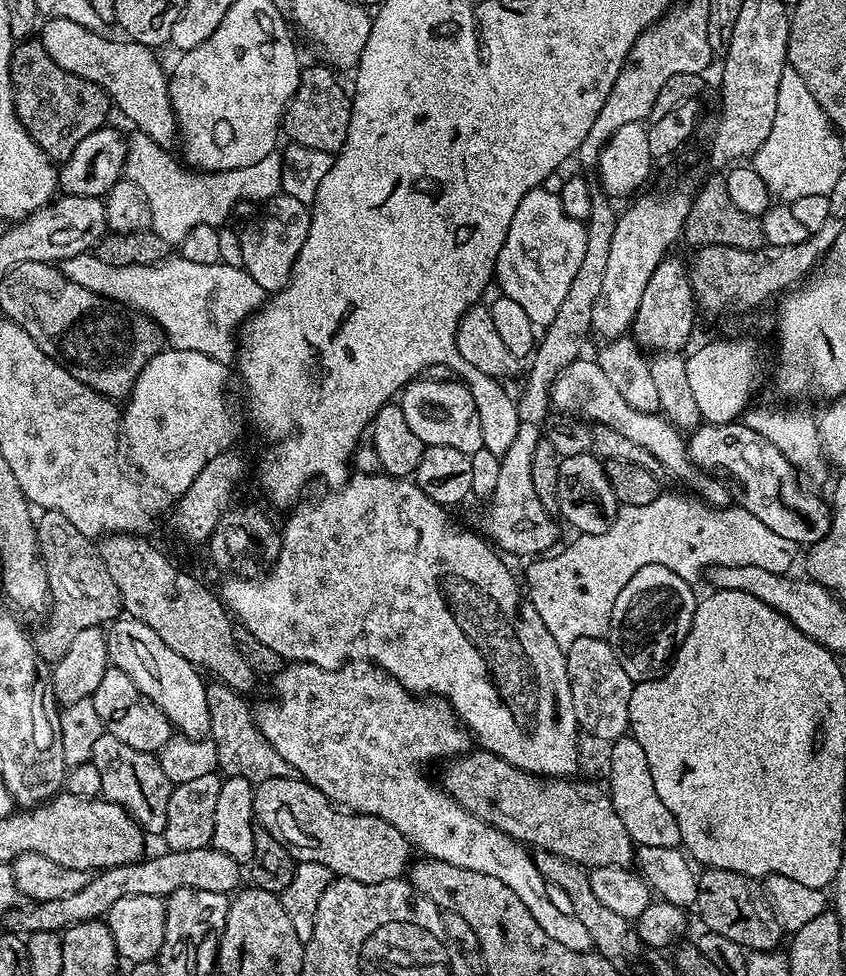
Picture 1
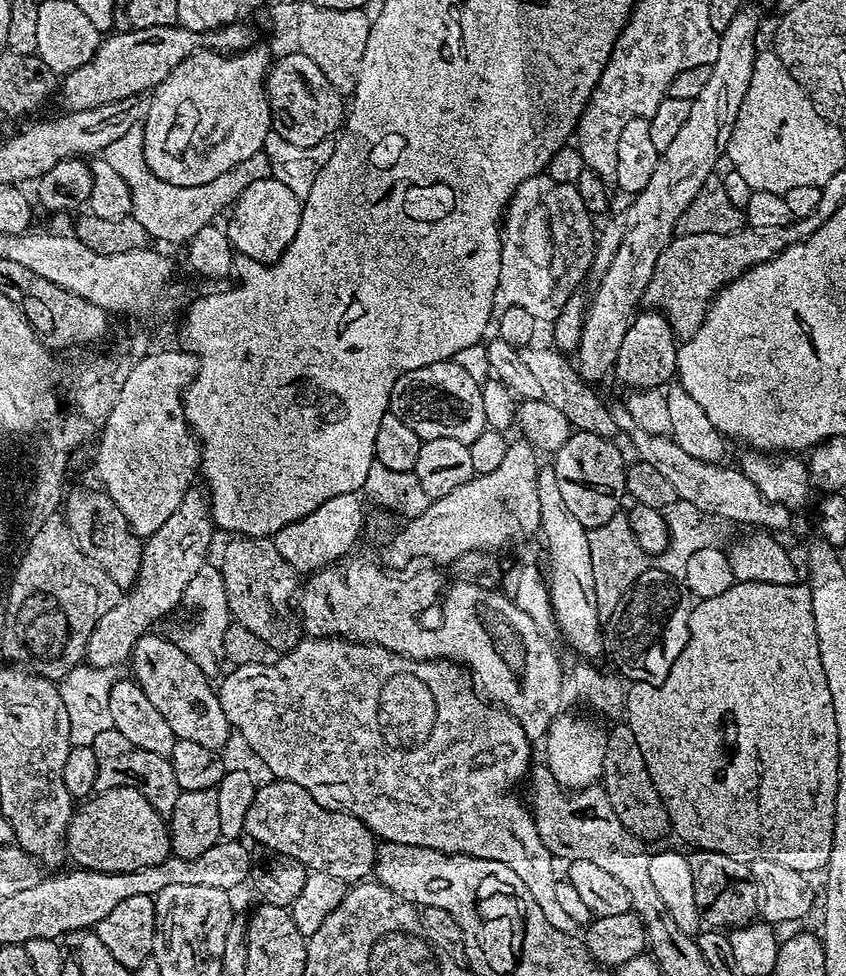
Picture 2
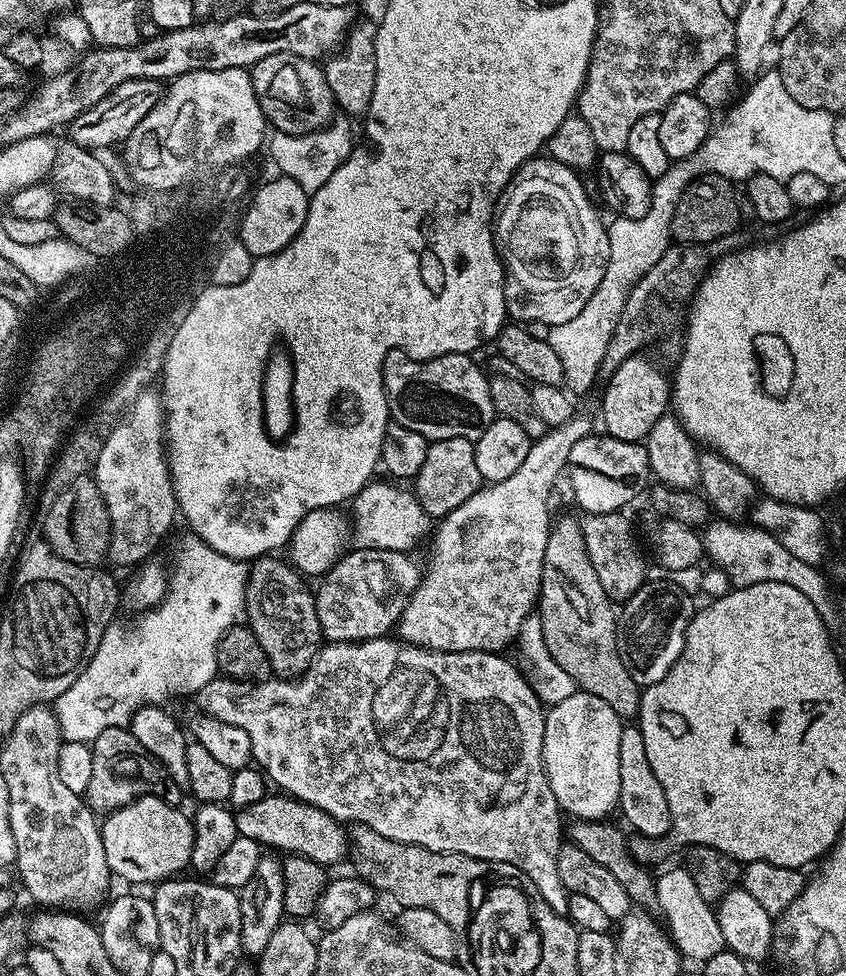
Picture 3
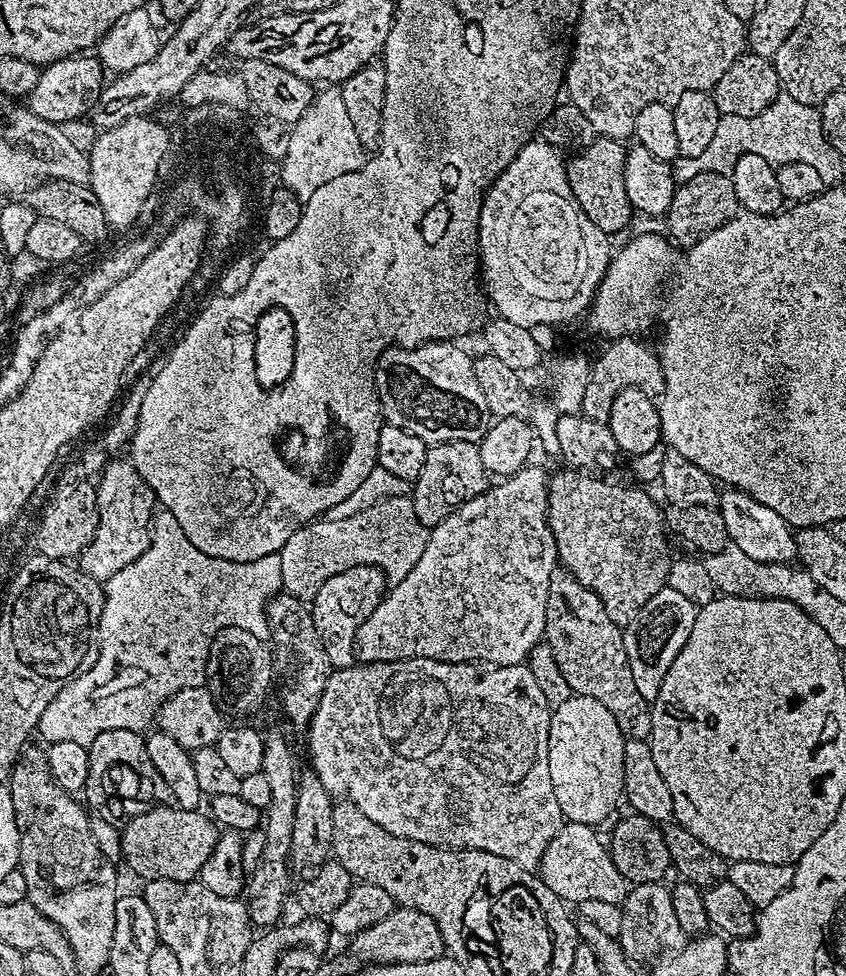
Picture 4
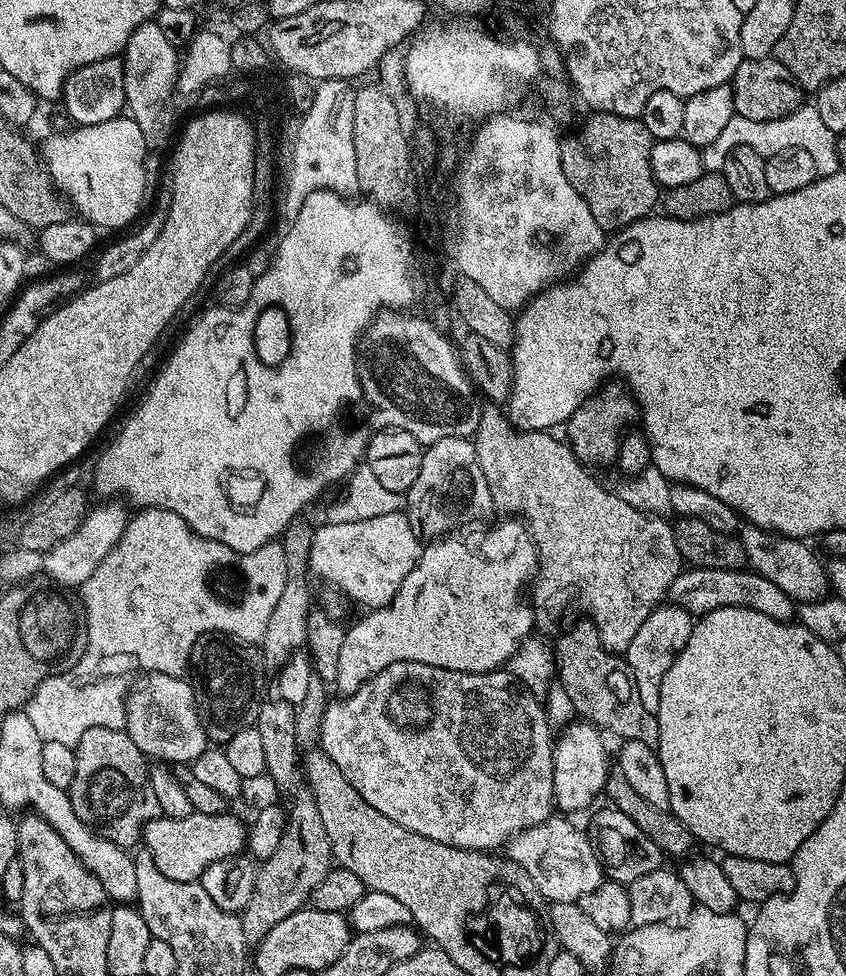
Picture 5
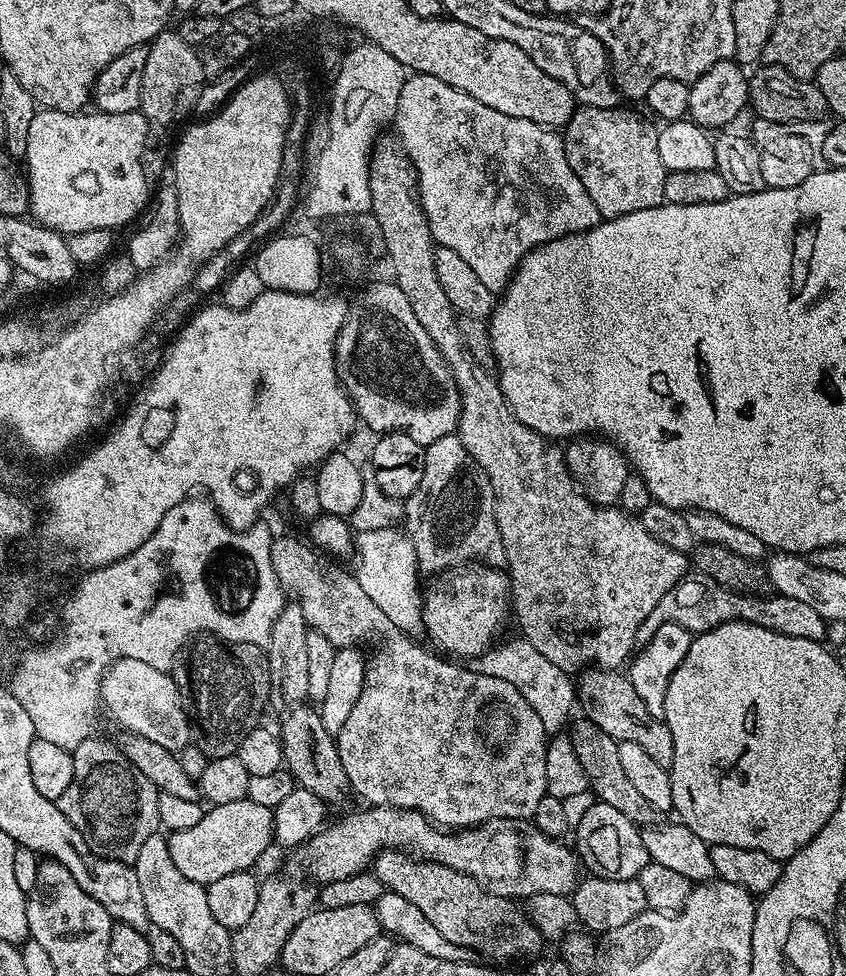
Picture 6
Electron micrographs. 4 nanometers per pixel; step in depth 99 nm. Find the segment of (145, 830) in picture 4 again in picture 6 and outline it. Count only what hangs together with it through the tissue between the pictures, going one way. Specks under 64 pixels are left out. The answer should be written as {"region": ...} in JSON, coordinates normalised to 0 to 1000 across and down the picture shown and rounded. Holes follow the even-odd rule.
{"region":[[[292,818],[247,827],[239,842],[197,858],[201,879],[225,904],[242,908],[267,900],[267,895],[292,893],[317,868],[323,868],[322,839],[323,829]]]}

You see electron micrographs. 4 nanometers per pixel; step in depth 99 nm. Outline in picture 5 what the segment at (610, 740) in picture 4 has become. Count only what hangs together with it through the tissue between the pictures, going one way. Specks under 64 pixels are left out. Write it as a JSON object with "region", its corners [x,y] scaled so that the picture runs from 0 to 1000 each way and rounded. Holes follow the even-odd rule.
{"region":[[[682,738],[671,745],[654,763],[652,788],[655,789],[655,822],[662,831],[678,832],[693,827],[709,810],[715,808],[719,795],[719,773],[715,755],[701,743]]]}

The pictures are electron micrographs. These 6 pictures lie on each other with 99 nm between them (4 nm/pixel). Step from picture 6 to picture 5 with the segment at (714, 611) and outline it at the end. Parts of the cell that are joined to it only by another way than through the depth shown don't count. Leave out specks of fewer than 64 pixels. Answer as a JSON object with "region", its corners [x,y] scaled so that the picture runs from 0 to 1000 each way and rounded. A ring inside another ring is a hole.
{"region":[[[820,582],[805,585],[790,602],[788,614],[798,622],[809,623],[816,629],[831,629],[849,623],[885,623],[905,629],[905,633],[935,636],[939,631],[939,616],[910,592],[901,592],[895,586],[875,582]]]}

